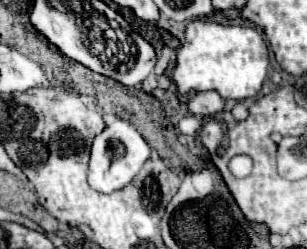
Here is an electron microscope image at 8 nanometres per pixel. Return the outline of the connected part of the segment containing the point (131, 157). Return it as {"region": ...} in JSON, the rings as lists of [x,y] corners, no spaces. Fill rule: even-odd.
{"region":[[[119,121],[117,127],[113,125],[111,129],[117,131],[117,133],[113,135],[113,143],[123,143],[121,149],[107,149],[107,147],[99,145],[97,141],[95,141],[93,147],[91,147],[93,157],[89,159],[89,169],[91,169],[93,173],[97,173],[97,175],[95,175],[93,181],[89,181],[89,185],[91,185],[95,191],[99,191],[99,193],[113,193],[113,191],[117,191],[117,189],[123,189],[123,187],[139,173],[141,165],[143,165],[143,163],[149,159],[149,155],[151,155],[149,143],[141,137],[141,133],[139,133],[137,129],[133,129],[133,125],[127,125],[125,121]]]}

